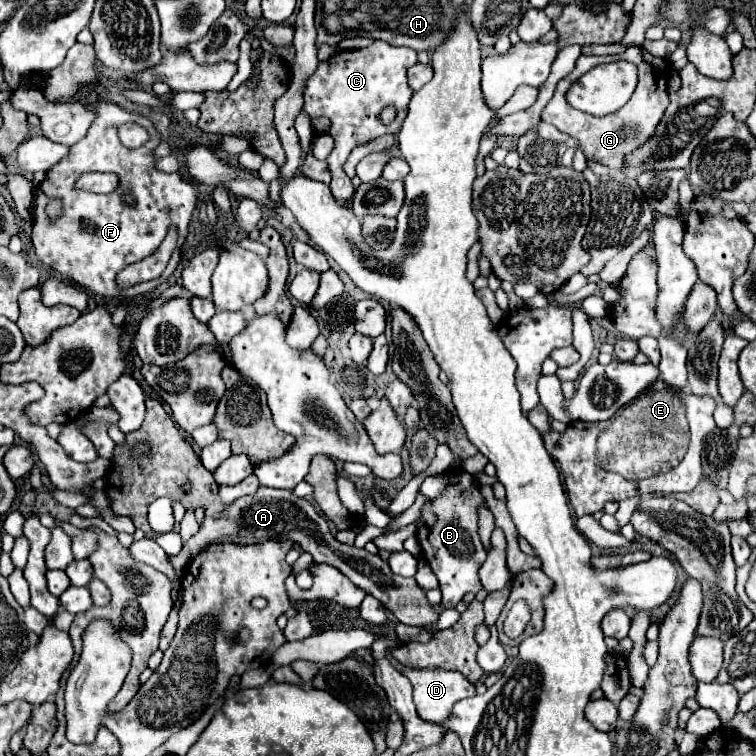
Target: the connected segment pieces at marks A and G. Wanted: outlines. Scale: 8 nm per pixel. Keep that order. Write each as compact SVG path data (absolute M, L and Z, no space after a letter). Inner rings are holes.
M259 486L255 494L237 498L229 506L225 506L221 512L205 516L199 532L183 544L177 556L169 556L169 562L171 566L175 566L175 572L181 578L183 570L197 558L197 554L201 554L201 550L207 550L207 546L211 544L235 542L239 546L241 544L247 546L247 544L257 544L257 542L267 542L267 540L297 542L305 552L313 556L317 564L329 564L341 570L355 586L375 596L399 622L433 632L439 620L439 612L435 610L433 604L427 602L425 590L415 582L415 578L403 578L403 576L393 574L385 560L381 560L377 554L367 552L365 548L345 546L337 542L335 536L329 532L327 520L323 518L323 514L317 512L317 508L309 500L295 496L293 490L275 490L275 488Z
M629 46L623 54L619 55L588 56L582 54L575 64L575 70L567 78L559 80L553 98L549 100L549 104L541 112L541 118L545 122L557 126L559 132L565 132L565 134L577 138L587 160L595 160L595 162L611 168L611 170L625 172L627 170L625 156L631 154L631 150L637 150L639 146L643 146L643 142L647 142L647 138L651 138L651 134L655 134L655 126L659 126L659 122L661 122L661 118L667 110L667 102L669 102L667 72L669 72L669 62L665 58L651 56L647 50L643 50L639 46ZM619 60L633 62L633 64L639 66L637 92L633 92L629 104L625 104L621 110L617 110L613 114L597 118L597 116L579 112L565 102L565 92L569 90L571 82L575 82L579 76L583 76L585 72L589 72L591 68L595 68L597 65Z

